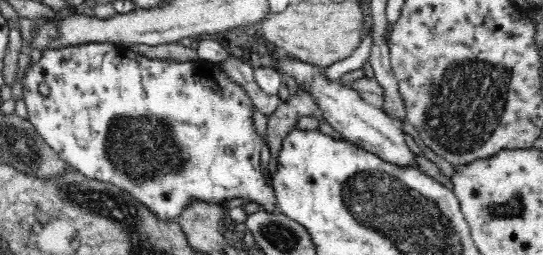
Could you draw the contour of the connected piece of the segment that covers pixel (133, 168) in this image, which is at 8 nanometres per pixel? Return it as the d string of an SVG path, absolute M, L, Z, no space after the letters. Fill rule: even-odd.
M84 43L58 50L45 50L44 55L38 61L32 61L29 69L25 71L22 87L23 100L27 107L27 121L34 125L35 131L59 156L59 159L62 159L62 162L82 172L88 178L118 187L120 191L146 204L162 220L177 219L190 200L224 203L233 198L244 198L255 204L264 204L267 212L278 212L274 189L267 184L261 169L260 152L263 141L253 127L252 107L254 105L247 93L237 83L230 81L217 64L200 59L190 63L172 63L169 60L150 59L130 48L112 43ZM40 83L46 83L50 87L48 97L43 97L38 92Z

